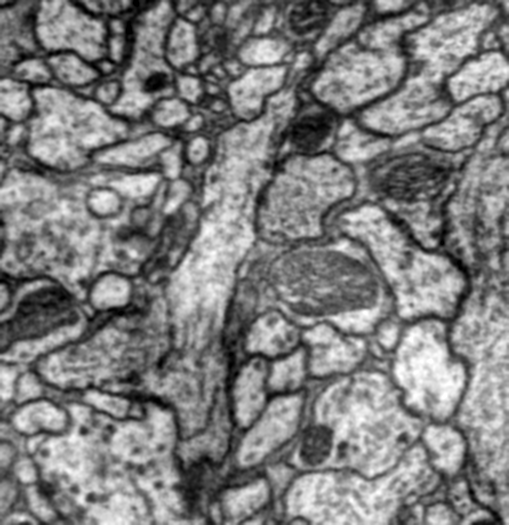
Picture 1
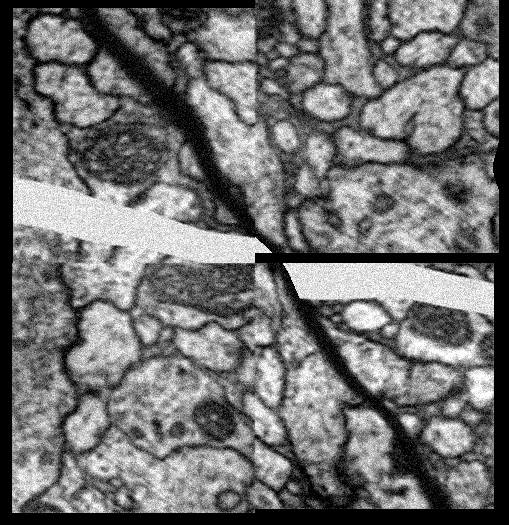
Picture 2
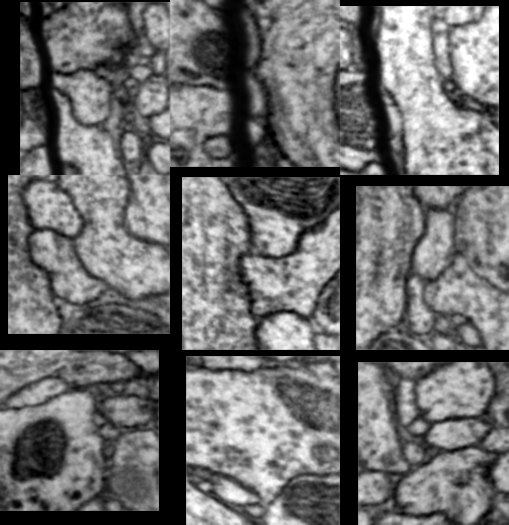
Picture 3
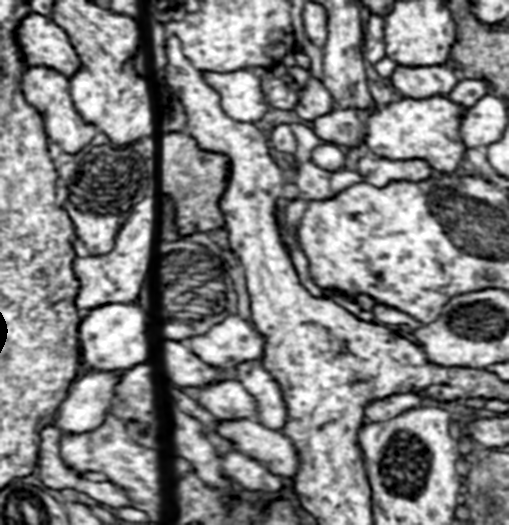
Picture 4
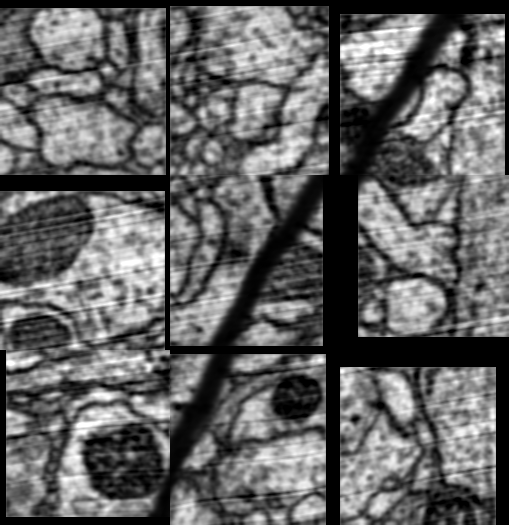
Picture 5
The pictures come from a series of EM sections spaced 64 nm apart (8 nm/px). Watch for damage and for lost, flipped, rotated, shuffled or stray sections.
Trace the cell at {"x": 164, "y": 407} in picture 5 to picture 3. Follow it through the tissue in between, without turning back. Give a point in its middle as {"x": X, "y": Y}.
{"x": 47, "y": 388}

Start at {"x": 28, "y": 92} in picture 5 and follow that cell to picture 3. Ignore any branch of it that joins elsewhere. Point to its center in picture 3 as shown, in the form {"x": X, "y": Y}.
{"x": 499, "y": 439}

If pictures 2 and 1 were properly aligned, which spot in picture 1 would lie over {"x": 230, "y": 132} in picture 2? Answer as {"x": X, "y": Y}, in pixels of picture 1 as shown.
{"x": 266, "y": 129}

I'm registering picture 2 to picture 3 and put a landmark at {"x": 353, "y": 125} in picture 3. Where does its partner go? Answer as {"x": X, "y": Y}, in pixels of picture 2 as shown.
{"x": 197, "y": 287}

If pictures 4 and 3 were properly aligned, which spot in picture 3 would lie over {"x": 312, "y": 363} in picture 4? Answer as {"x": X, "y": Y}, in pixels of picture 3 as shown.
{"x": 299, "y": 2}

